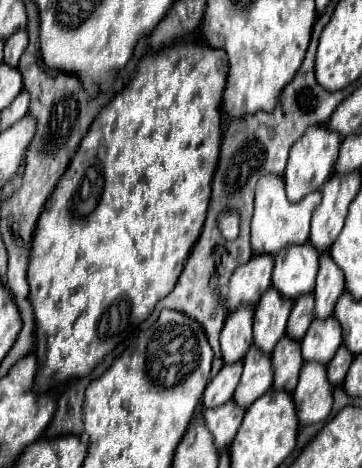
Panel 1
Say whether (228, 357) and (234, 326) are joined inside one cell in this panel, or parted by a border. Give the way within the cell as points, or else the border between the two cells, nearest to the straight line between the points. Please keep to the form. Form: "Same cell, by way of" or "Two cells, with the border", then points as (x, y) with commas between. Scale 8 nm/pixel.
Same cell, by way of (228, 341)

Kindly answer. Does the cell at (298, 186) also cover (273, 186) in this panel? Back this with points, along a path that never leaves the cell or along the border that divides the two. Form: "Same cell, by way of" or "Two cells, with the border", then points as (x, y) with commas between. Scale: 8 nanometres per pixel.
Two cells, with the border (282, 176), (286, 187), (286, 196), (292, 202), (301, 201), (301, 199), (303, 199), (305, 195), (308, 195), (313, 191), (321, 190)

